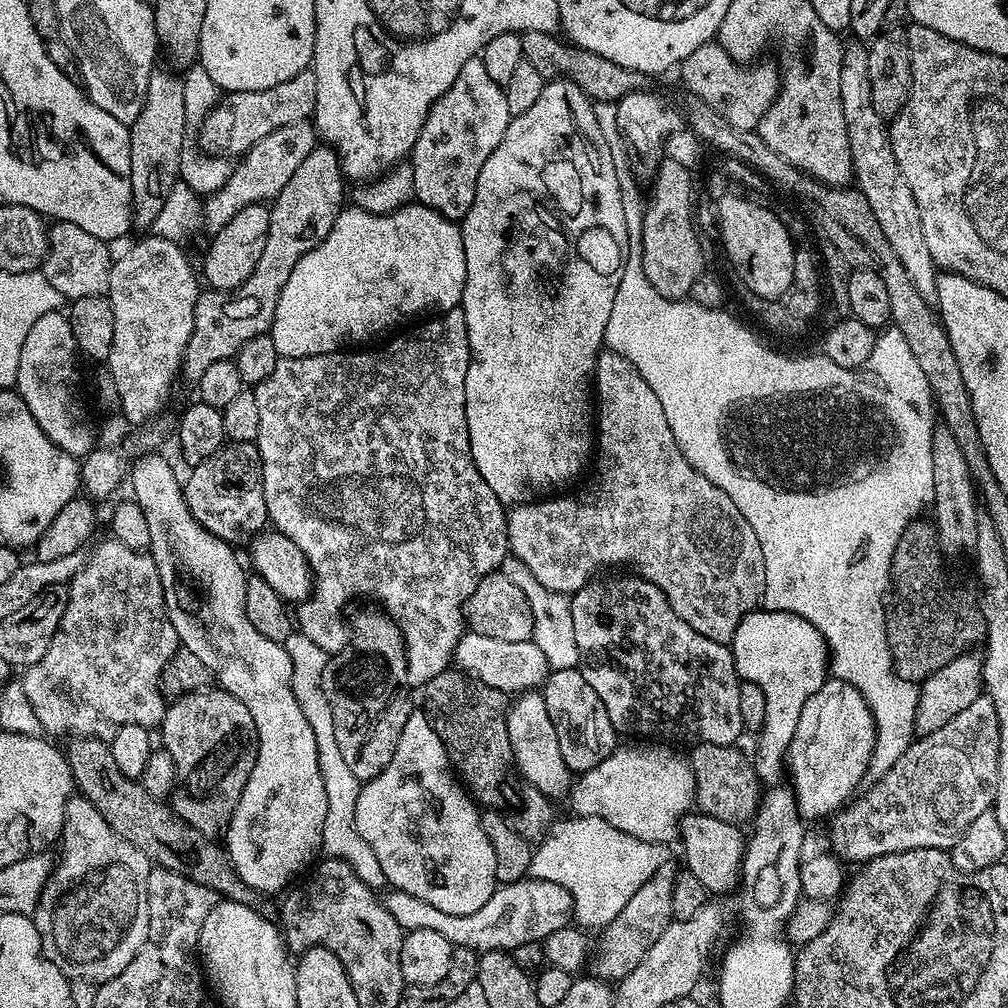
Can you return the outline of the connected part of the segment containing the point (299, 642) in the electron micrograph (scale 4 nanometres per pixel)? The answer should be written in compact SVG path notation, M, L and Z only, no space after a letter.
M293 631L291 636L282 642L286 654L290 654L292 663L292 685L294 686L294 698L298 698L298 706L302 706L302 714L306 714L306 722L310 724L310 730L314 732L314 742L317 746L318 766L320 777L326 788L326 802L328 813L326 822L322 826L322 848L331 859L341 860L366 882L373 890L385 887L386 881L382 874L382 865L374 855L374 850L366 846L366 838L356 833L354 826L354 806L358 802L361 781L350 774L350 766L342 762L342 750L338 750L338 738L334 738L334 718L330 714L330 706L324 697L322 690L322 670L326 666L329 653L324 652L314 642L303 636L300 631Z

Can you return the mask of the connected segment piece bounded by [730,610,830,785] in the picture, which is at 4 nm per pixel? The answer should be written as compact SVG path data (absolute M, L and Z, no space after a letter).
M757 610L746 614L742 622L738 622L738 630L734 630L734 638L730 645L736 673L741 681L754 682L766 694L766 722L758 733L760 741L756 744L756 756L754 763L756 774L765 785L776 784L786 772L786 757L788 747L794 738L794 732L798 730L798 718L802 718L802 706L823 686L830 672L830 653L828 643L824 641L824 635L816 629L806 618L795 616L789 612L770 612Z

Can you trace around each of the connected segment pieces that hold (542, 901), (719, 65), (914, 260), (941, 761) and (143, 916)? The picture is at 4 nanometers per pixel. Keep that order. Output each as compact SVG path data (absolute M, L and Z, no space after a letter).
M525 878L515 880L512 884L500 884L495 894L486 902L486 906L481 906L474 910L474 914L446 914L446 910L437 910L435 906L430 906L430 902L422 902L422 898L414 898L405 892L395 890L389 891L388 897L383 897L384 909L390 914L394 914L394 922L398 922L400 927L413 932L414 930L438 930L442 938L446 938L457 948L473 948L477 954L482 952L511 952L518 946L526 946L526 942L543 942L554 930L569 927L573 919L572 896L562 886L554 882L545 880L534 880Z
M718 42L698 46L678 65L680 80L692 91L691 95L704 104L709 104L727 124L739 132L754 132L759 129L760 119L780 93L782 72L772 64L761 62L744 63L726 54Z
M852 42L849 48L847 45L846 51L842 55L842 114L846 114L846 134L850 142L855 187L860 189L866 202L870 202L870 210L874 210L874 218L878 218L878 226L882 226L882 234L886 234L886 242L890 242L894 254L898 254L898 262L902 262L906 274L910 277L910 282L914 285L914 290L918 290L918 294L928 304L935 305L938 269L934 258L930 258L926 238L922 235L922 218L918 214L918 202L914 202L914 194L902 175L902 170L898 170L898 158L894 158L892 139L888 133L889 125L882 118L882 114L878 114L878 110L874 110L874 98L870 95L868 50L860 42Z
M982 694L974 698L974 702L970 702L970 706L962 710L962 714L950 718L950 722L942 726L942 730L934 730L934 734L913 739L906 754L902 754L902 758L898 758L898 762L894 762L894 766L873 783L876 785L872 789L864 797L861 795L853 799L831 821L831 851L844 862L867 862L875 856L919 848L951 850L960 841L962 834L966 834L966 826L970 826L970 822L974 822L978 814L993 807L998 775L998 752L998 717L994 702L990 696Z
M79 794L73 795L68 801L59 848L60 860L58 856L34 913L44 957L54 962L54 966L58 966L58 970L62 970L69 981L113 980L122 974L122 970L126 970L126 966L130 966L130 962L134 962L138 950L142 950L148 937L150 914L146 882L152 873L153 861L148 860L138 846L130 846L130 842L126 842L126 838L118 835L106 818L98 814L92 803Z

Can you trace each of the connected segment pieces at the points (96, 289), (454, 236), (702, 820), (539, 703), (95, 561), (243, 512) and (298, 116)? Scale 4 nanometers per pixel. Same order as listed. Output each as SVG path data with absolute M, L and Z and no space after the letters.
M55 221L48 229L48 253L42 265L46 282L50 282L50 286L54 286L60 297L68 302L78 298L105 295L114 256L113 253L108 253L104 243L101 237L86 234L82 226L74 226L74 222Z
M409 202L403 204L398 210L388 212L386 215L376 216L372 212L355 206L341 207L334 218L334 226L330 226L330 234L314 250L310 250L298 258L294 270L290 270L290 278L286 278L286 286L282 286L282 294L278 294L278 306L274 310L270 335L274 342L274 350L280 358L306 358L314 354L330 354L349 347L351 340L372 340L379 332L408 320L411 316L423 317L425 314L439 314L449 312L452 308L461 307L466 286L466 250L464 249L465 233L460 232L461 225L454 220L448 220L442 214L430 210L425 204Z
M689 814L680 822L678 844L684 847L683 867L694 874L710 894L728 892L732 887L733 891L741 883L746 836L740 832L743 831L737 825L703 814Z
M529 690L519 693L511 701L505 720L510 736L512 763L515 771L524 775L523 783L529 788L542 790L542 794L549 798L557 798L563 792L565 795L574 783L574 773L566 766L562 750L558 750L558 736L554 734L554 722L550 722L550 714L546 714L543 691Z
M114 538L107 539L93 550L92 556L90 552L67 585L66 610L50 642L50 650L22 676L26 698L30 698L34 714L38 714L41 729L45 733L53 732L48 733L53 737L96 736L108 740L127 724L152 730L164 720L166 697L160 691L162 670L166 670L170 658L174 658L182 645L164 605L158 566L154 566L147 551L135 552Z
M226 442L201 464L191 465L192 472L183 481L184 498L190 514L219 540L247 541L269 523L264 497L262 458L253 442Z
M311 70L294 74L290 82L278 82L278 86L270 86L270 90L229 92L219 97L216 107L211 108L200 124L198 147L210 156L239 158L262 142L266 134L274 134L274 130L290 122L308 120L315 105L316 79Z

